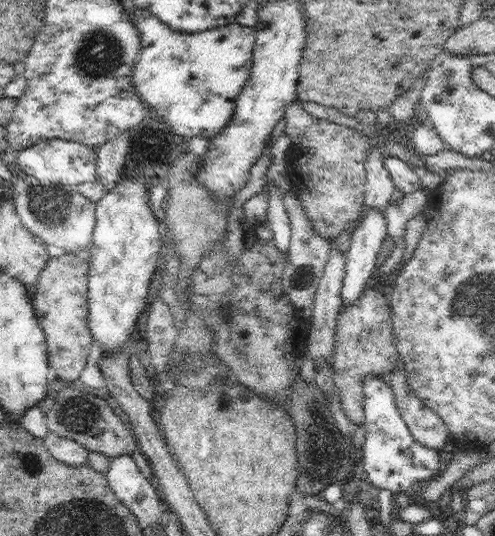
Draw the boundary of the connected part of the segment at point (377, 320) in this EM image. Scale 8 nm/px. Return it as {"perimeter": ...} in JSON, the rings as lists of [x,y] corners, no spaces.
{"perimeter":[[[372,287],[364,288],[364,292],[350,306],[342,304],[336,322],[336,342],[334,342],[333,378],[342,399],[342,411],[357,426],[363,424],[364,400],[362,384],[366,376],[374,374],[384,378],[384,373],[392,375],[403,364],[393,341],[393,321],[388,296]]]}

